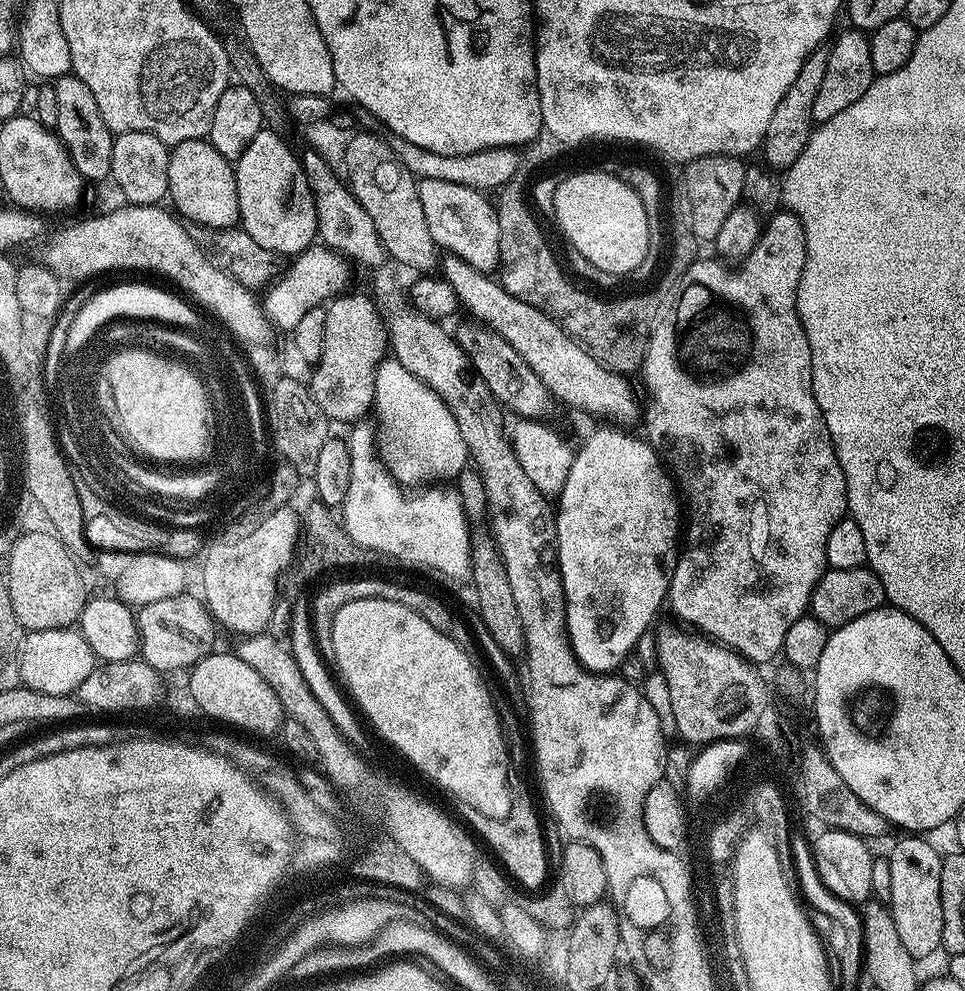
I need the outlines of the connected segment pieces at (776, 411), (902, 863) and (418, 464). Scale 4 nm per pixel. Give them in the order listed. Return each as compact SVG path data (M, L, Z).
M781 210L776 215L767 217L760 240L751 254L737 267L740 268L737 272L731 272L728 269L731 267L712 260L697 258L688 267L684 275L686 283L683 284L680 295L676 297L674 307L659 323L652 352L647 352L644 359L642 375L644 374L644 384L648 387L648 408L646 404L642 414L645 432L643 435L652 445L652 449L658 453L667 471L674 477L686 505L686 535L671 565L668 582L667 603L670 608L672 604L672 612L677 616L675 619L718 644L735 648L745 660L763 666L767 660L779 657L783 653L786 630L790 630L790 626L794 626L794 622L798 622L798 618L802 618L809 611L812 591L828 568L826 538L830 538L830 530L834 530L836 523L845 519L848 495L842 466L838 462L828 427L822 418L822 410L818 410L818 402L812 393L810 344L806 342L806 332L796 309L796 291L806 260L806 240L802 226L792 212Z
M904 834L901 840L887 853L890 862L890 898L887 903L892 909L894 927L902 938L902 946L918 962L941 951L942 938L942 856L936 853L934 845L920 834Z
M386 358L376 371L375 416L378 452L397 484L428 486L440 482L443 476L459 476L469 463L466 442L462 442L458 422L454 414L450 414L446 402L442 402L426 382L414 378L414 374L395 358Z

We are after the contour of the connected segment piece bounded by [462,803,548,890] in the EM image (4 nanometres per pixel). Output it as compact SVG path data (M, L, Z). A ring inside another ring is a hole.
M517 803L511 814L501 820L486 818L486 814L478 814L478 810L473 808L464 808L462 814L465 822L473 829L468 828L492 847L493 854L501 860L496 859L502 865L503 871L509 877L512 875L521 884L521 889L540 890L545 887L544 879L548 876L548 852L544 849L544 832L540 829L540 820L530 805Z

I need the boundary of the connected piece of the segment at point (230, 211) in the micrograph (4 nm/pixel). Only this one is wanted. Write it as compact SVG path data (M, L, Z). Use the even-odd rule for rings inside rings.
M207 139L182 142L169 151L168 196L172 200L171 207L185 221L193 220L193 225L210 229L235 228L240 224L233 161L222 158L222 154L218 154Z

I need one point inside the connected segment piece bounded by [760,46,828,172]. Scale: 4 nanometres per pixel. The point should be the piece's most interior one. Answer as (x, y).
(791, 126)

